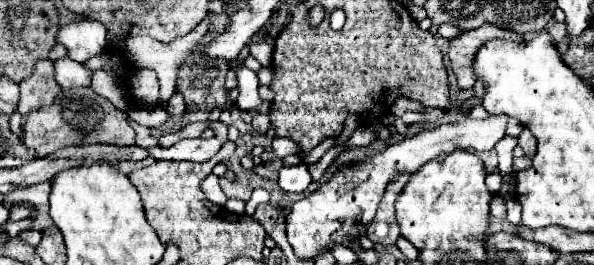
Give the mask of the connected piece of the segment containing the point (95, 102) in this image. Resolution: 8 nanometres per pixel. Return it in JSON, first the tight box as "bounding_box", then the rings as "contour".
{"bounding_box":[23,87,135,157],"contour":[[[91,87],[63,89],[49,107],[31,111],[23,123],[23,143],[35,149],[37,157],[53,155],[67,145],[91,145],[91,143],[113,143],[133,145],[135,131],[127,121],[127,113],[119,111],[109,99],[97,95]]]}

